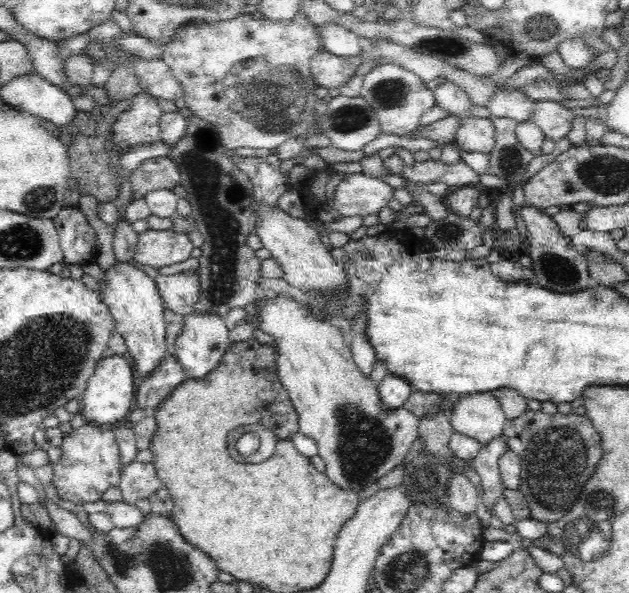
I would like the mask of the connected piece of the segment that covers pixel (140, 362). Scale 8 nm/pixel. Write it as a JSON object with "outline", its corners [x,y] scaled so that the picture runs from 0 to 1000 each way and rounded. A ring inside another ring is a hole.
{"outline":[[[196,442],[196,445],[186,445],[186,449],[170,455],[170,472],[161,476],[161,492],[164,492],[161,506],[173,516],[175,528],[181,533],[181,540],[186,540],[188,562],[199,570],[202,590],[208,594],[208,604],[215,607],[210,617],[213,636],[218,641],[238,636],[242,627],[258,616],[258,607],[264,604],[267,595],[264,590],[264,545],[261,540],[262,516],[248,476],[223,454],[215,455],[208,445]]]}

